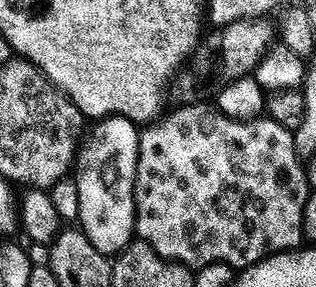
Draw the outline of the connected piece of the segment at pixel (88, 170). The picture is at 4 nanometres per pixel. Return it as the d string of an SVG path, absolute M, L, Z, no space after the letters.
M109 117L93 127L96 128L87 132L74 164L74 178L82 201L78 223L88 240L103 255L115 257L133 243L136 235L136 178L140 164L141 132L137 124L119 117Z

